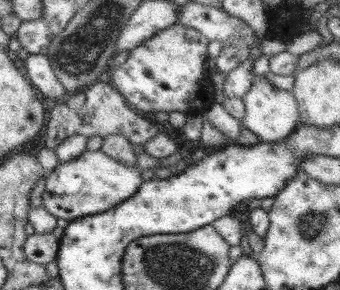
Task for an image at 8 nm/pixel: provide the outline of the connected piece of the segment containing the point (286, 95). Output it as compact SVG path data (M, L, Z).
M260 77L258 81L251 84L241 99L245 104L245 115L241 120L242 126L254 133L260 141L266 143L284 141L297 129L300 116L298 114L298 104L292 90L278 88L265 78Z

